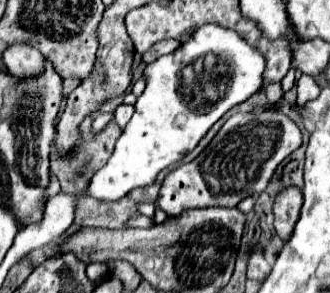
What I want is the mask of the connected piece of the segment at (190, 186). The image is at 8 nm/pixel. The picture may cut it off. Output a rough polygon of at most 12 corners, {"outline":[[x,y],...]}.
{"outline":[[231,115],[165,177],[157,205],[235,207],[265,191],[299,127]]}

